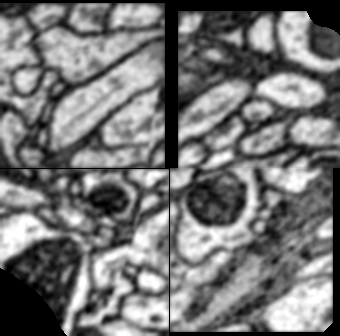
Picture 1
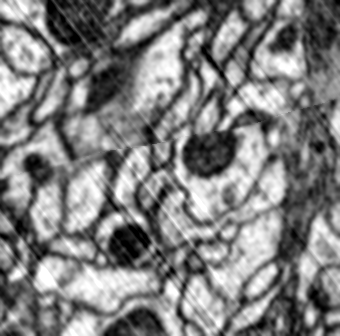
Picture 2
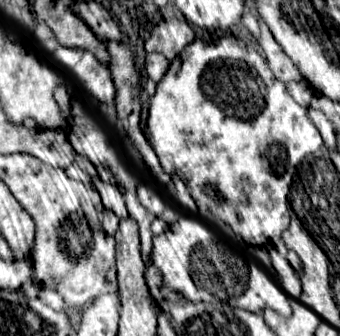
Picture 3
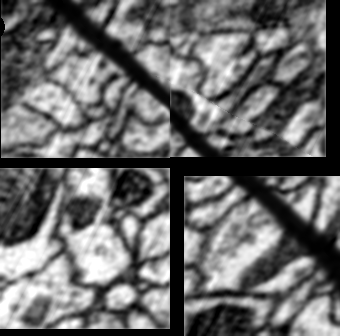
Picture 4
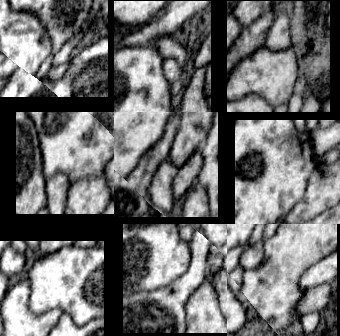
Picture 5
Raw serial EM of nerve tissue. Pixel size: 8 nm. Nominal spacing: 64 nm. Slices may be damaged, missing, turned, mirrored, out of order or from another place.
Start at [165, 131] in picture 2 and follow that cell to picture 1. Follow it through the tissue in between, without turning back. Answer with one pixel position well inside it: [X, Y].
[229, 133]

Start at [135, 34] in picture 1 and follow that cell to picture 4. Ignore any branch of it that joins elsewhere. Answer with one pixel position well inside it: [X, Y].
[210, 331]

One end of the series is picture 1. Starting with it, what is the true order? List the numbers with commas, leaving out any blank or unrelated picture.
1, 2, 4, 5, 3

